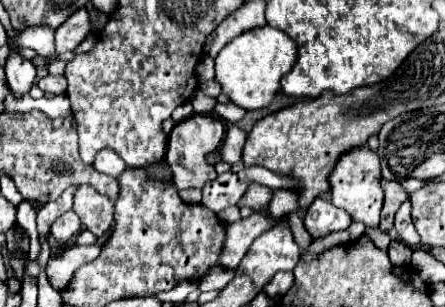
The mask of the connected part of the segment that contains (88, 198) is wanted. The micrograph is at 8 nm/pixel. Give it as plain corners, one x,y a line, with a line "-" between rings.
81,186
75,192
75,214
81,218
83,226
95,236
103,236
113,224
113,202
107,196
101,196
91,186

